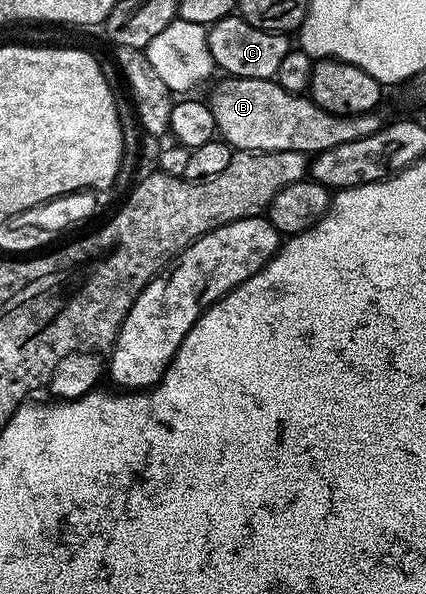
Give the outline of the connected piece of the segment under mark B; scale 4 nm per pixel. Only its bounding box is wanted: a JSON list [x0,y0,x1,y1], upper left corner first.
[207,78,383,154]

